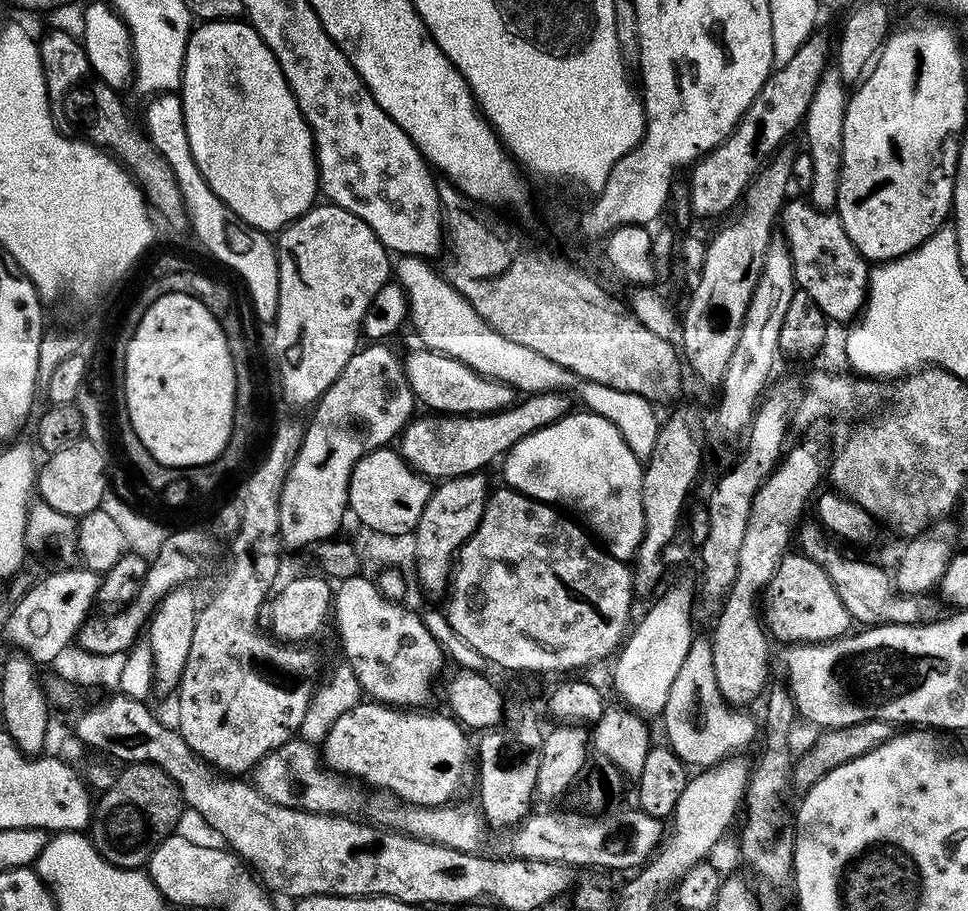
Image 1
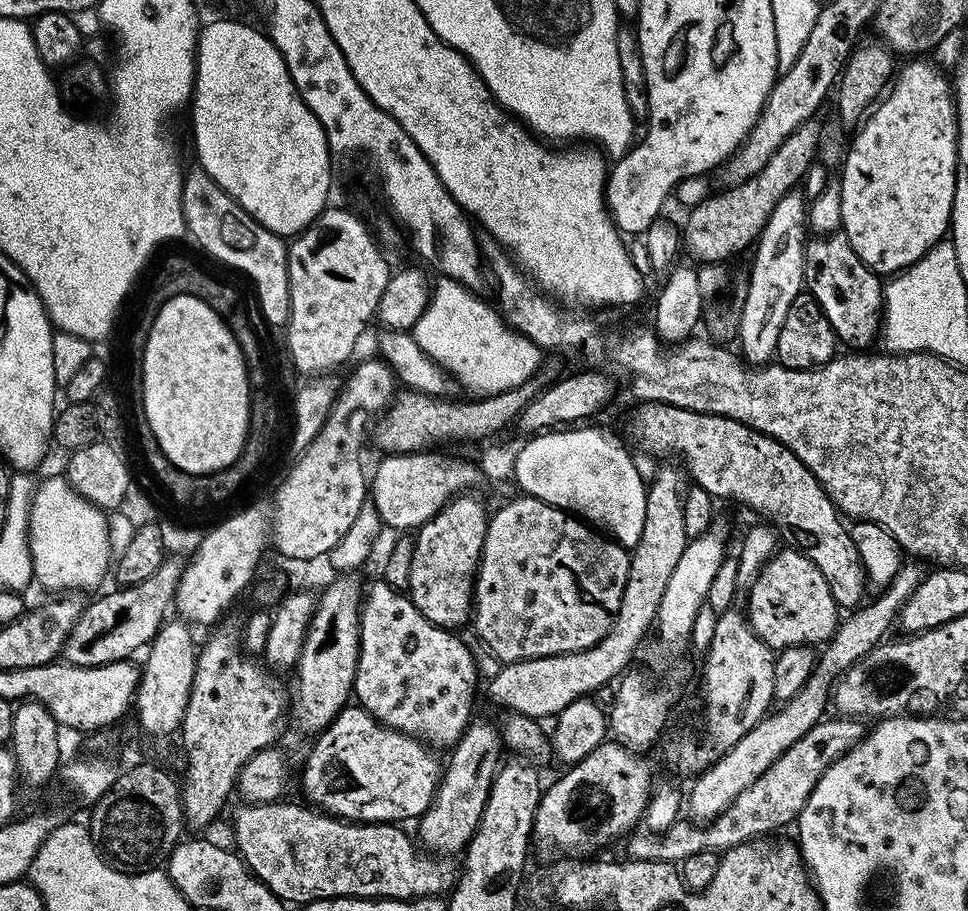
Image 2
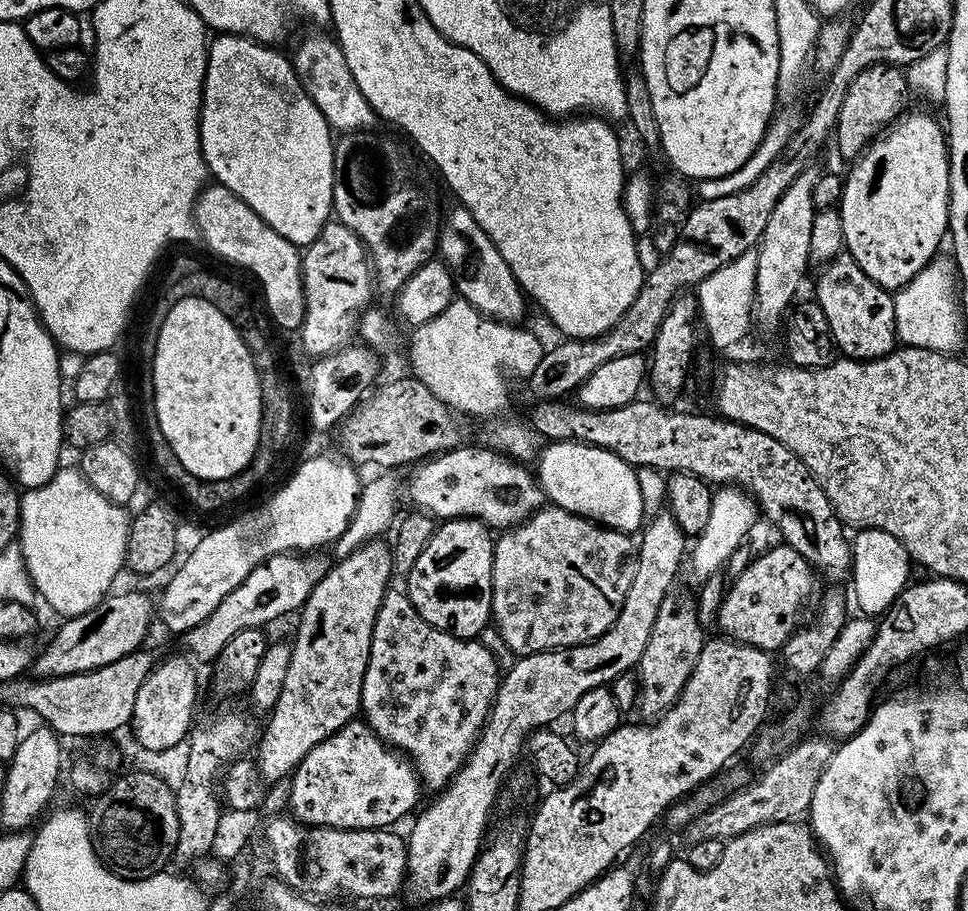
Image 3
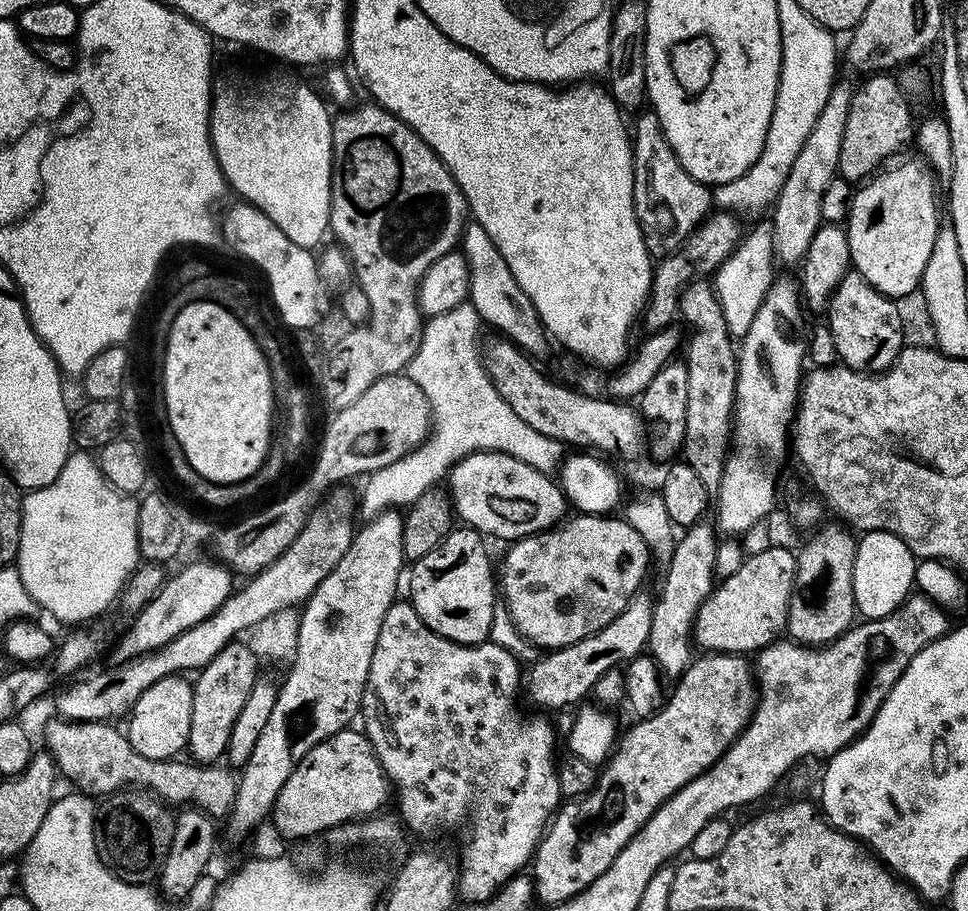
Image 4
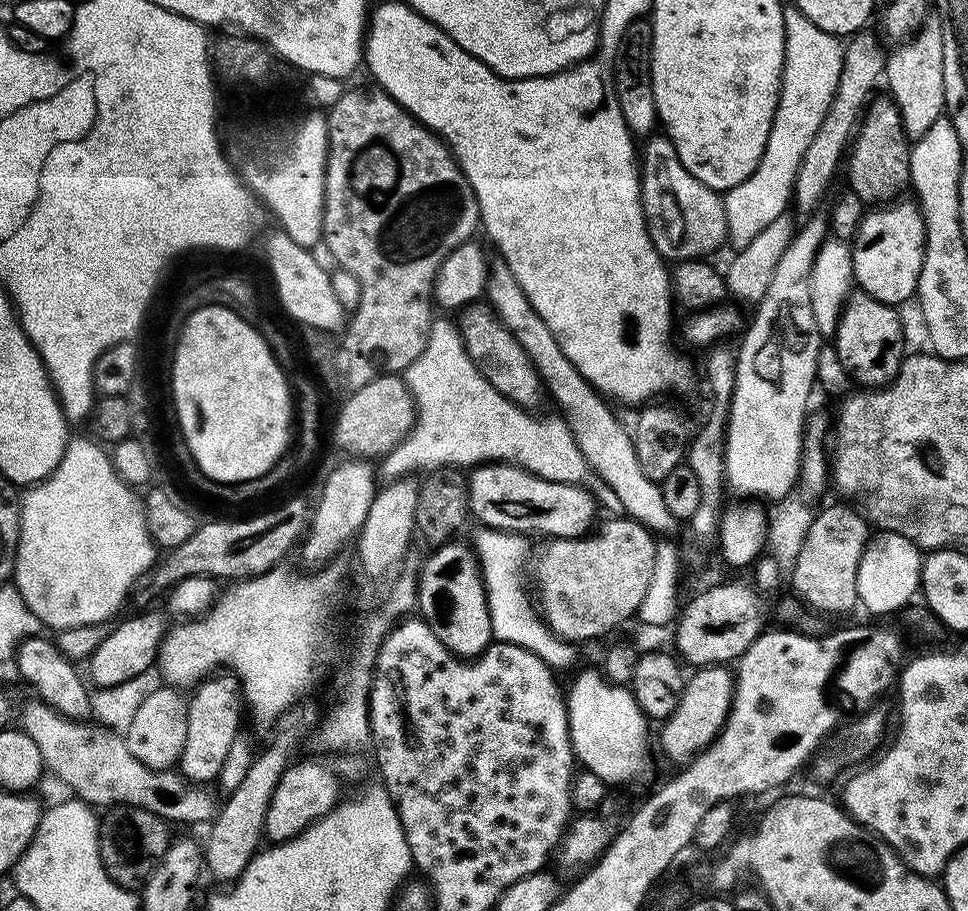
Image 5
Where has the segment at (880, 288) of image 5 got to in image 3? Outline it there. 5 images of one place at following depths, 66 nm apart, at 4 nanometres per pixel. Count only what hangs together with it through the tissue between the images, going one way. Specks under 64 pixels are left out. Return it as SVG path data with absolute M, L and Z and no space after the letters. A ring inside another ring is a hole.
M905 111L888 125L883 134L877 136L864 149L861 156L856 157L849 168L852 169L843 177L843 192L838 201L838 211L842 218L844 248L852 255L854 262L858 262L858 266L862 266L862 270L866 270L866 274L870 274L870 278L874 278L874 282L878 282L878 286L889 290L902 289L934 259L937 253L941 251L939 250L940 243L943 240L945 243L946 240L946 233L948 232L948 142L945 129L942 127L941 121L939 124L928 112Z

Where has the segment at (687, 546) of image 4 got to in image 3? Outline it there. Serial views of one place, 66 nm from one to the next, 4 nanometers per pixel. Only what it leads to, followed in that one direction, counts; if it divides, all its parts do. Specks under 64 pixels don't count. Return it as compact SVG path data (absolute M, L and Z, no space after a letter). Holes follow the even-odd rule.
M678 592L669 595L664 600L661 609L658 610L658 616L654 620L654 627L650 630L649 641L646 642L646 650L643 651L642 658L639 660L636 672L640 681L640 699L638 701L638 710L645 716L645 719L653 719L671 708L674 701L680 696L685 682L689 680L690 674L697 665L698 655L704 648L706 639L705 629L699 624L696 614L696 602L693 597L686 597Z

